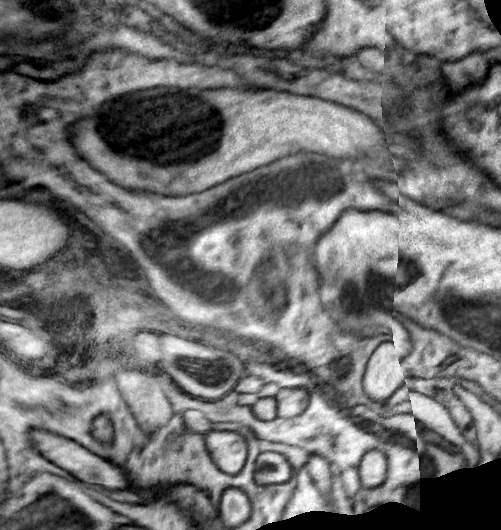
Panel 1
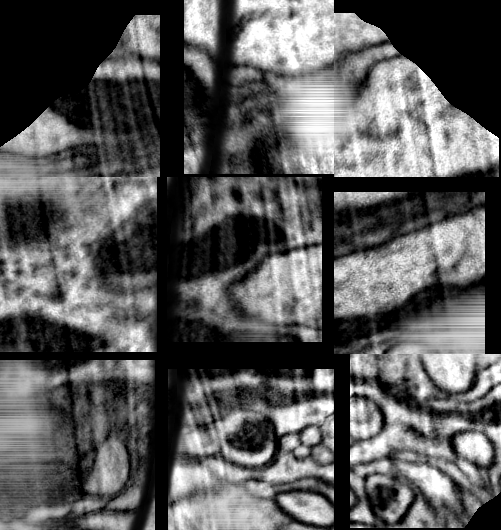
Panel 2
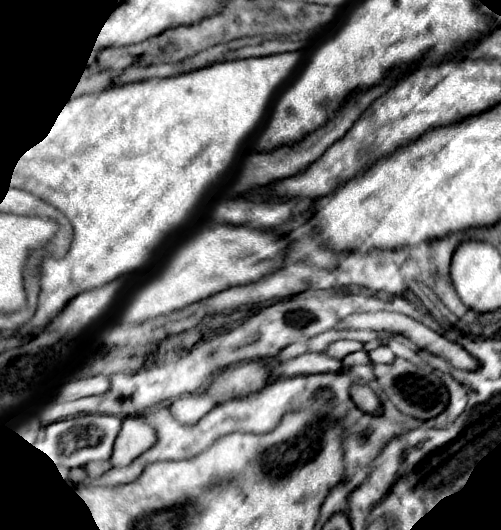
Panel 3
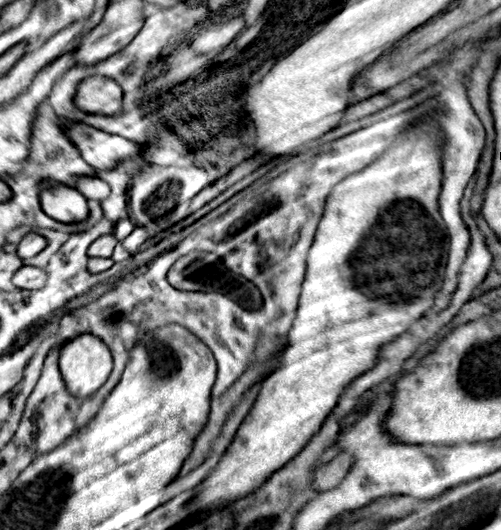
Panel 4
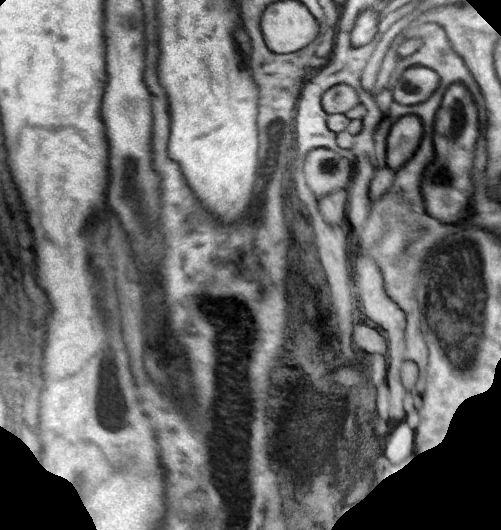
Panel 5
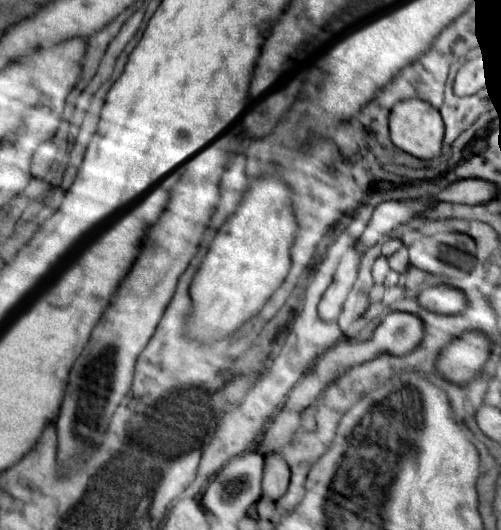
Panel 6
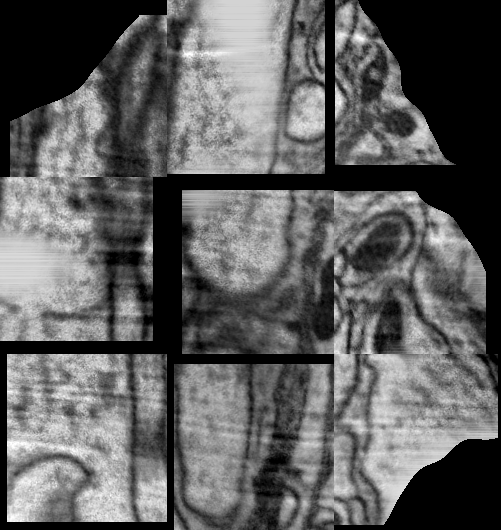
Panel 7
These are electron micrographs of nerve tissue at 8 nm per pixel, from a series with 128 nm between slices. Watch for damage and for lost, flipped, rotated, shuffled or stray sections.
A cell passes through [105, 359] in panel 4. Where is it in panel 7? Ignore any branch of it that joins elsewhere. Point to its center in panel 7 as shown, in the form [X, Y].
[310, 113]

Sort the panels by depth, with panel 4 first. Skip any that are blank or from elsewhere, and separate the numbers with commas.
4, 1, 2, 5, 6, 3, 7

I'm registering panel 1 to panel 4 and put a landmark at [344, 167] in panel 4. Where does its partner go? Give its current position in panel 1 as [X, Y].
[99, 191]

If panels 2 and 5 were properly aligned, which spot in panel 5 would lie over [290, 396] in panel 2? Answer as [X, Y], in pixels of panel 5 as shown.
[297, 137]

